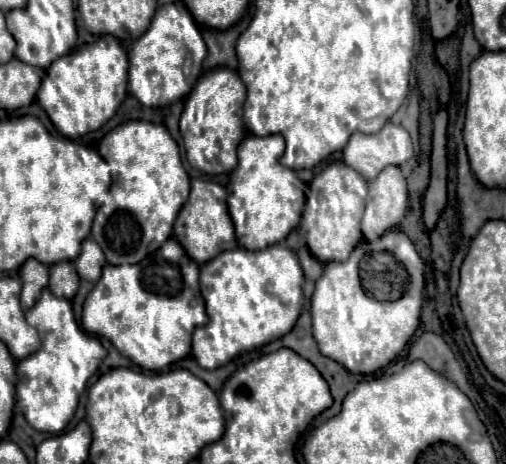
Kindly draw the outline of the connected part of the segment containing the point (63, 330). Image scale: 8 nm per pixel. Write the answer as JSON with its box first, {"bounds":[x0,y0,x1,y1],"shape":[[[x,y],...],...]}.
{"bounds":[17,288,107,434],"shape":[[[47,288],[35,302],[33,310],[27,310],[25,316],[39,332],[41,348],[17,362],[17,406],[23,410],[29,426],[39,432],[57,434],[73,418],[79,394],[85,390],[87,380],[97,372],[107,350],[99,338],[79,328],[69,300],[53,296]]]}

